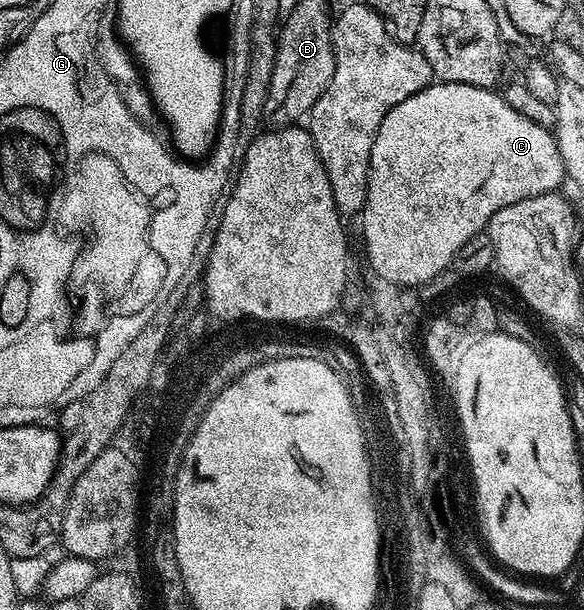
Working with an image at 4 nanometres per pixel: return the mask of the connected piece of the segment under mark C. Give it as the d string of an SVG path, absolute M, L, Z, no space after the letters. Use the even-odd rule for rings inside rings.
M435 81L420 92L416 92L416 96L408 96L408 100L404 100L404 104L396 104L396 108L392 108L392 112L388 112L388 116L384 116L376 140L372 144L368 196L360 215L370 266L384 281L395 285L406 280L418 282L419 278L430 278L430 274L434 274L434 270L438 270L442 266L442 262L448 262L454 248L459 247L460 243L468 244L468 240L472 240L472 233L477 231L478 227L490 224L492 216L496 216L496 212L500 212L500 208L508 208L508 204L520 204L520 200L528 200L532 196L553 194L566 177L567 172L555 142L555 135L549 129L526 119L520 112L516 112L515 108L510 108L501 93L484 86Z

